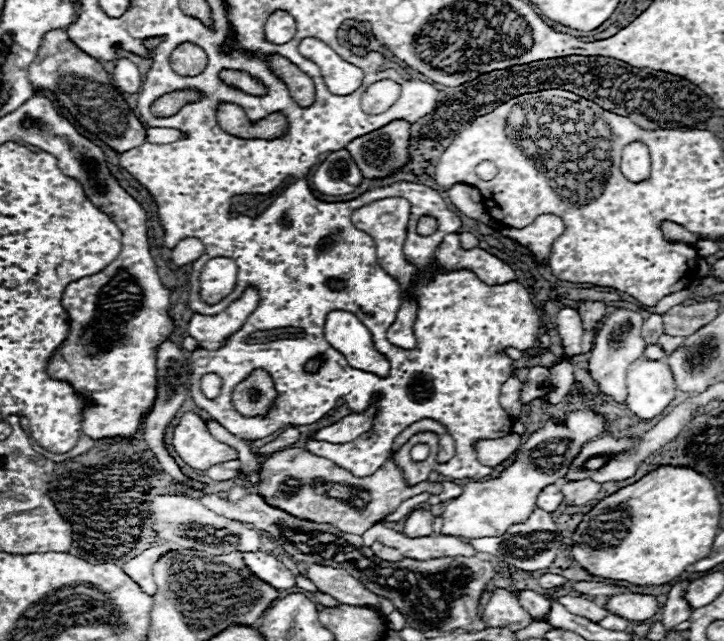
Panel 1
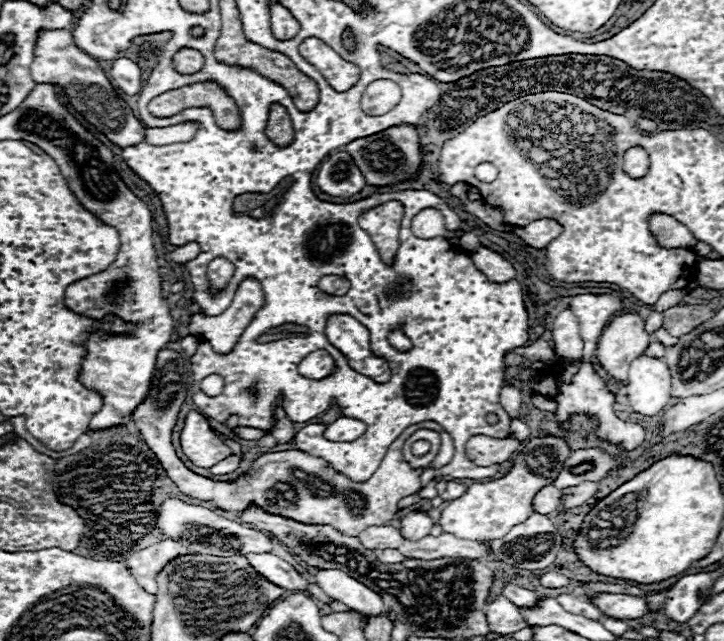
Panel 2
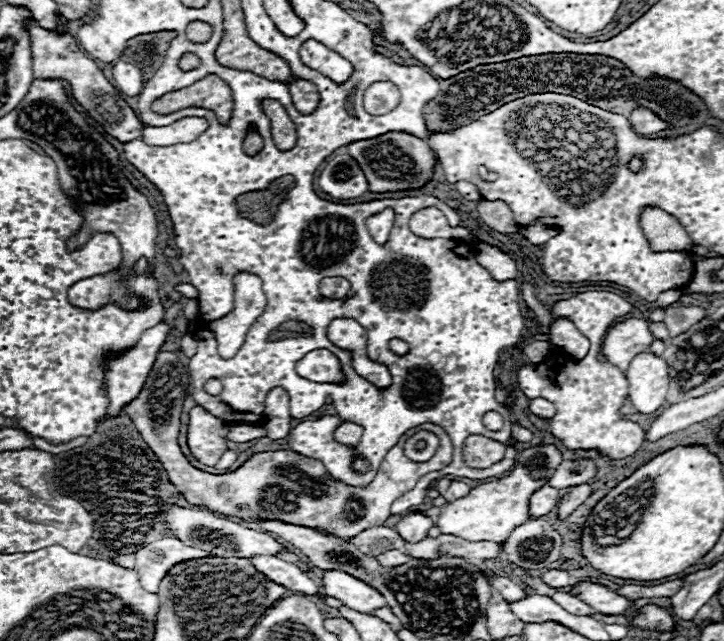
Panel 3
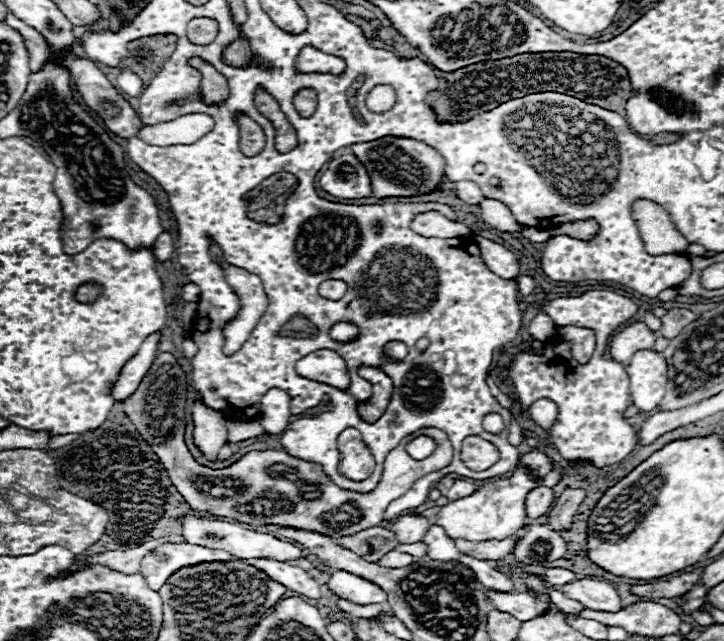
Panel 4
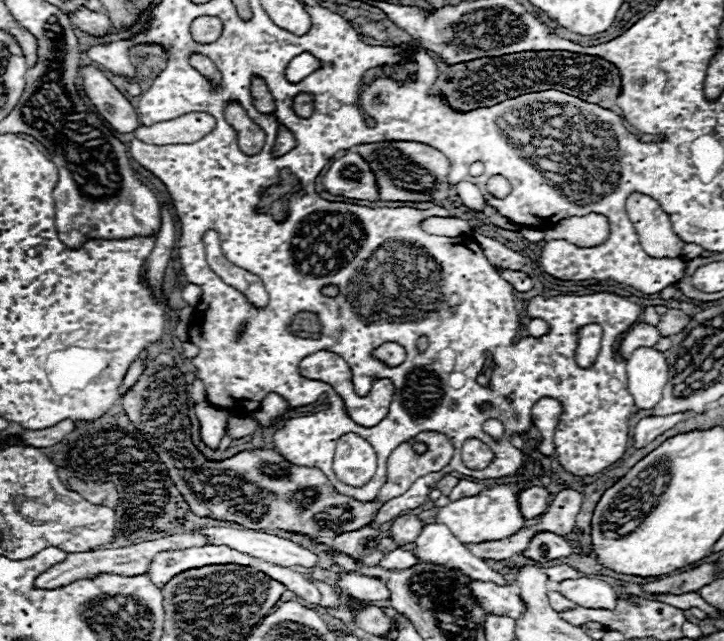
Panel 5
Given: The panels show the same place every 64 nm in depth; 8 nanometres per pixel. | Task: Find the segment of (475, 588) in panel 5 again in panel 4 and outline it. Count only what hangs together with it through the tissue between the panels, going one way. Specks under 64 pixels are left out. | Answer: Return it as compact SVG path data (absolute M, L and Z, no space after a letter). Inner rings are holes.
M486 590L486 594L498 610L510 612L514 618L518 618L522 622L538 618L550 610L550 604L546 600L540 600L532 594L524 594L524 592L504 594L504 592L494 592L494 590Z

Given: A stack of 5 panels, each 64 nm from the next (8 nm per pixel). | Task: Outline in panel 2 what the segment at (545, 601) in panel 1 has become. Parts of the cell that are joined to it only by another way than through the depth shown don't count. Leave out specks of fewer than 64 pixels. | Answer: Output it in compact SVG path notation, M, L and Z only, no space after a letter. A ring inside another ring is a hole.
M506 584L502 594L506 598L510 598L514 604L518 606L526 606L526 608L534 608L538 604L538 600L542 600L538 594L534 594L532 590L526 590L526 588L520 588L520 586L514 586L514 584Z

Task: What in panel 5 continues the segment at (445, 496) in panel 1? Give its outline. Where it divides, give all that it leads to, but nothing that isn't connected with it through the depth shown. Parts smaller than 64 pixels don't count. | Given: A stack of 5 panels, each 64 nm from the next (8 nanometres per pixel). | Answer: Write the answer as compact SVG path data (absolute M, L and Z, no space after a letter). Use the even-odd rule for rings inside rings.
M460 480L452 492L448 494L450 500L458 500L462 496L476 496L478 492L482 492L482 486L478 486L478 482L470 482L470 480Z

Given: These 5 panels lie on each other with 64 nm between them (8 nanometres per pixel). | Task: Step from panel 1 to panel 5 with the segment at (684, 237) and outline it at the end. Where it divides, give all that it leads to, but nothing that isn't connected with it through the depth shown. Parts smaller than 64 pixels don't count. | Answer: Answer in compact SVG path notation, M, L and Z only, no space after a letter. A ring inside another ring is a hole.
M632 194L626 210L646 254L656 258L675 258L682 254L686 242L674 234L668 214L650 196Z

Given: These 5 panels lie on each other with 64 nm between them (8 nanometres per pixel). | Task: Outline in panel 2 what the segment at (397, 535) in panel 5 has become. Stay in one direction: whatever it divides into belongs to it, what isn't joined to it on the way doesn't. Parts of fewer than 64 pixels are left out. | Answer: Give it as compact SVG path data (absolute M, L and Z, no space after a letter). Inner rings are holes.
M410 512L402 518L400 532L408 540L418 540L422 536L428 536L434 526L434 520L428 516L428 512Z

